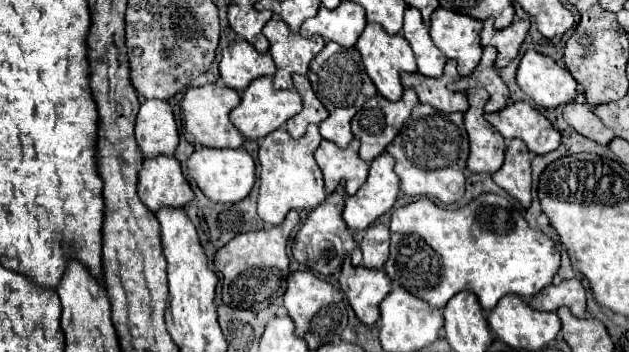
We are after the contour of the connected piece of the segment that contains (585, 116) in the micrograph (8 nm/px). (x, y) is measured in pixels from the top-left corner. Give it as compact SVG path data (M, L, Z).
M571 102L563 108L563 118L565 122L577 130L581 136L595 140L599 144L607 144L609 140L613 140L613 130L609 130L597 116L595 112L587 106L587 104L577 104Z

